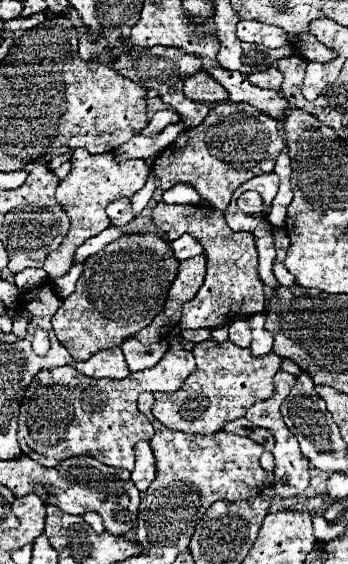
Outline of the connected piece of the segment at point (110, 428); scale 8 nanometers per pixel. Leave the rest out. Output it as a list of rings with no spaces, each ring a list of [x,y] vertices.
[[[171,343],[163,359],[145,371],[133,373],[127,379],[91,379],[75,367],[55,367],[37,373],[27,387],[19,413],[19,445],[25,455],[43,467],[55,467],[73,455],[91,455],[105,465],[133,469],[133,445],[153,437],[153,425],[137,409],[137,397],[145,391],[177,391],[195,369],[193,353],[187,353],[179,343]]]

